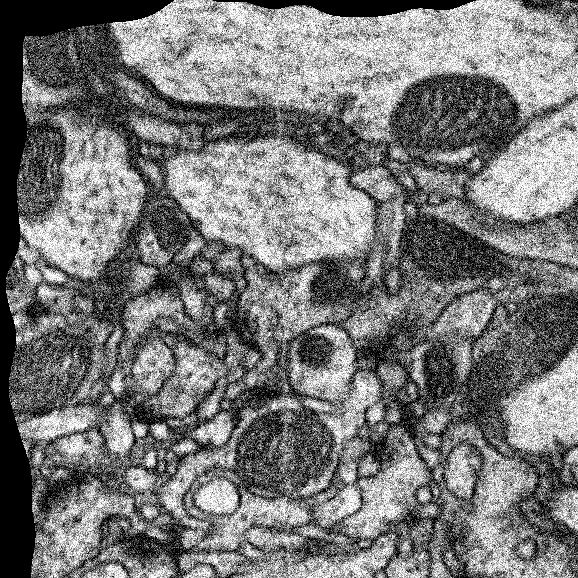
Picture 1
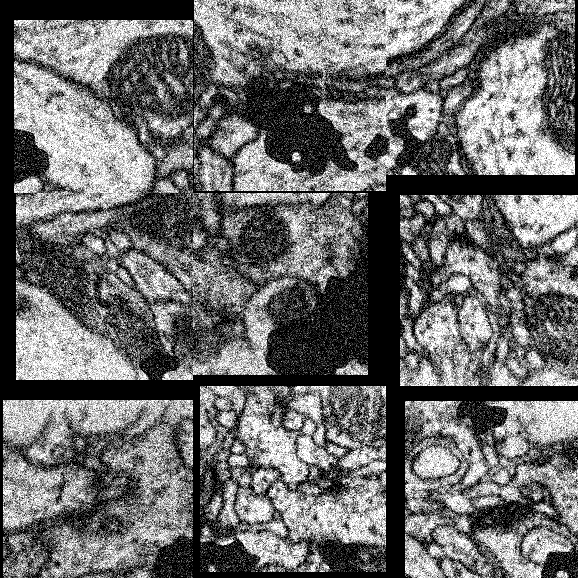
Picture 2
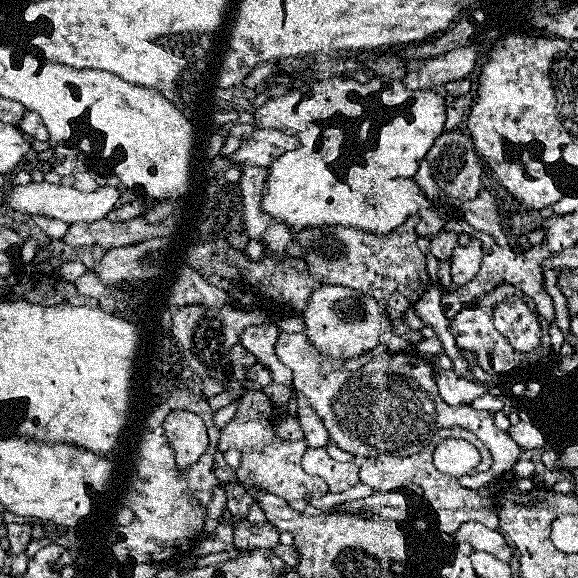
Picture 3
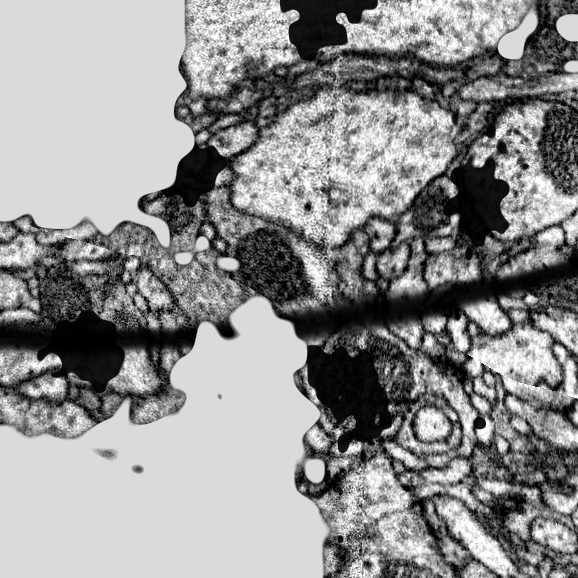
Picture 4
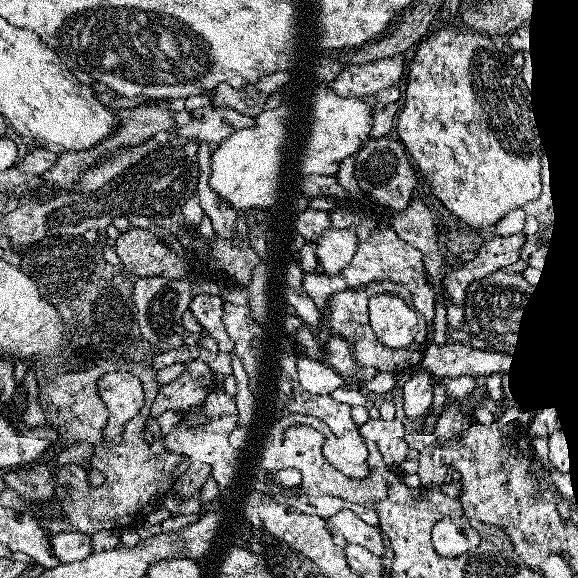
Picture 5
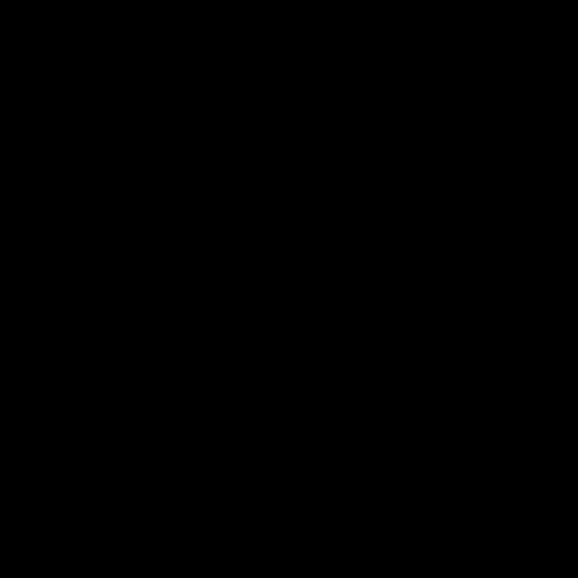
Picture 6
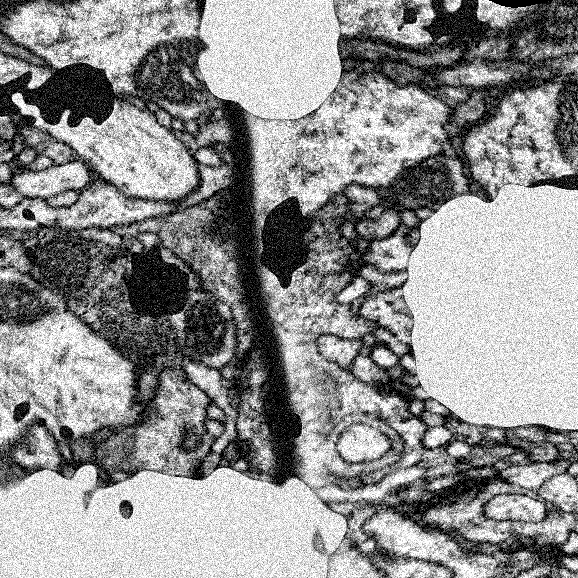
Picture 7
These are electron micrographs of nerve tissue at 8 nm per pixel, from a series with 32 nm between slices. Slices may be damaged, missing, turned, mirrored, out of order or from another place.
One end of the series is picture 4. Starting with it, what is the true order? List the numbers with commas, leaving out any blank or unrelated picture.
4, 7, 2, 1, 3, 5

